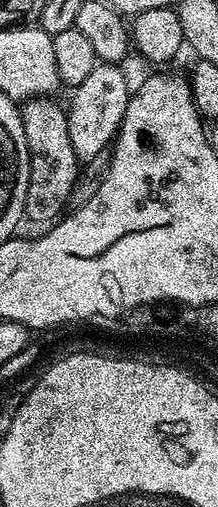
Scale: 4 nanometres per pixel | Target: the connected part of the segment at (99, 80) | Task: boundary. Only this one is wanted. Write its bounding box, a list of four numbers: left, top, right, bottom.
[67,63,131,161]

